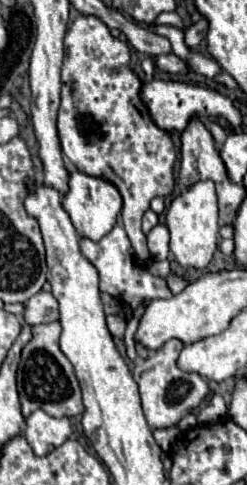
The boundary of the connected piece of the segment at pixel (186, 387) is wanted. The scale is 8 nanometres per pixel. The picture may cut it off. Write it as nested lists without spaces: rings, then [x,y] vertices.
[[[171,340],[163,348],[159,348],[153,356],[149,354],[145,360],[137,362],[135,368],[133,368],[133,378],[139,386],[143,412],[147,416],[151,430],[175,426],[185,414],[193,412],[203,402],[203,398],[209,394],[209,386],[203,378],[199,378],[197,374],[181,372],[175,366],[181,348],[183,348],[183,344],[179,340]]]

